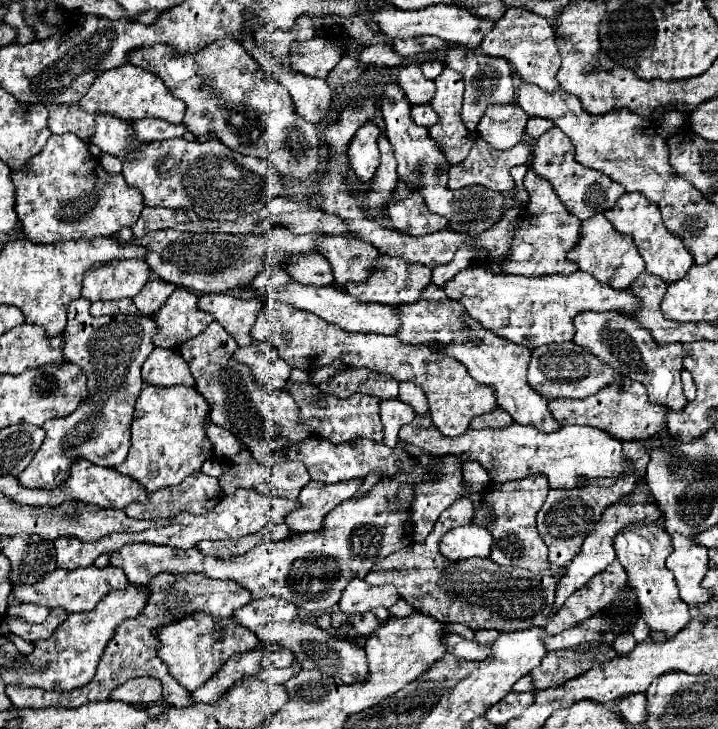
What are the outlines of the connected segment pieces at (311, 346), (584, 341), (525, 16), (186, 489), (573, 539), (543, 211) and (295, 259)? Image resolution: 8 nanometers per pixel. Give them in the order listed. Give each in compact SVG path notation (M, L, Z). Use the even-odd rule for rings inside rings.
M266 302L260 310L252 336L258 342L272 342L282 360L290 358L320 358L320 366L340 358L346 366L366 366L370 370L392 376L398 382L414 382L428 398L432 422L446 436L460 436L468 430L474 416L494 412L498 408L494 388L474 382L462 362L450 358L436 342L430 344L404 344L396 336L382 334L350 334L336 324L330 324L310 312L298 310L282 302Z
M580 312L574 318L574 342L596 358L618 370L622 376L636 380L646 386L648 398L654 404L668 406L672 410L682 410L686 406L686 398L682 392L680 372L682 372L682 342L674 344L658 344L650 330L642 328L636 318L622 316L620 312Z
M508 8L508 12L496 22L496 26L486 34L482 42L482 52L490 56L506 58L520 80L540 86L544 92L558 92L560 84L556 72L560 68L560 52L556 46L556 34L550 28L548 20L526 10L526 8Z
M196 472L188 476L188 480L180 482L178 486L156 490L148 496L146 502L132 502L124 508L130 518L146 518L146 520L162 520L170 518L178 512L192 512L202 514L210 510L222 492L218 488L218 480Z
M590 480L590 484L582 490L580 488L550 490L544 506L538 512L538 532L550 550L548 560L560 568L562 564L568 564L570 556L578 552L578 548L582 546L582 540L592 532L602 512L610 504L618 502L624 494L630 494L634 486L636 486L634 480ZM604 484L612 484L612 486L604 486Z
M528 170L524 178L524 188L530 194L526 214L530 214L532 220L530 224L522 224L520 230L516 230L510 252L502 264L502 272L522 274L522 276L548 276L548 274L568 276L568 274L578 272L578 264L568 260L566 254L580 240L582 222L564 208L562 200L558 200L552 184L546 178Z
M318 252L302 256L286 256L286 264L292 280L300 284L314 284L314 286L334 284L330 262Z

